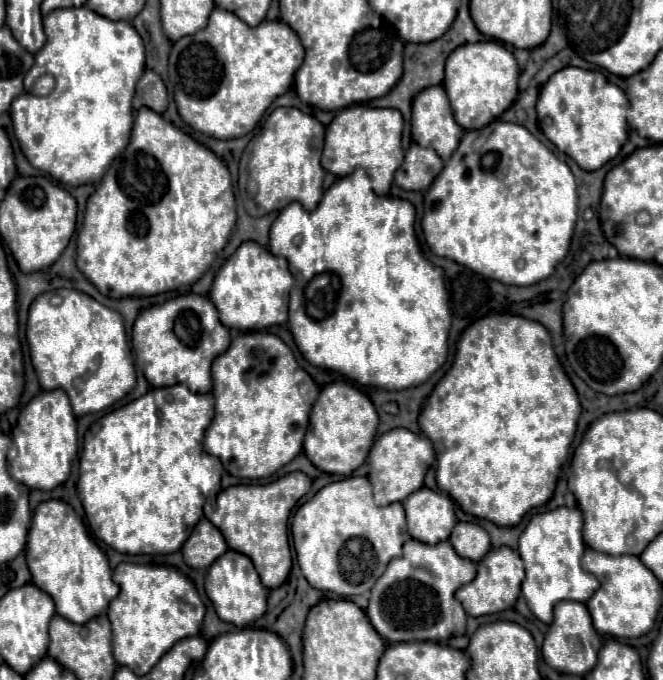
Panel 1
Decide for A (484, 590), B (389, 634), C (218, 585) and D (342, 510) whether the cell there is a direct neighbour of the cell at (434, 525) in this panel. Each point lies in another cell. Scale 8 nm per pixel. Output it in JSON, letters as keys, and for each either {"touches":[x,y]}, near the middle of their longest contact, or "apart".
{"A":"apart","B":{"touches":[427,543]},"C":"apart","D":{"touches":[405,520]}}

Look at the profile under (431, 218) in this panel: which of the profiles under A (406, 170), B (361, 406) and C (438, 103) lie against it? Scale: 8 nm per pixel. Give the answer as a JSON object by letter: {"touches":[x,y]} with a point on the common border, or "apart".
{"A":{"touches":[436,177]},"B":"apart","C":{"touches":[456,148]}}

